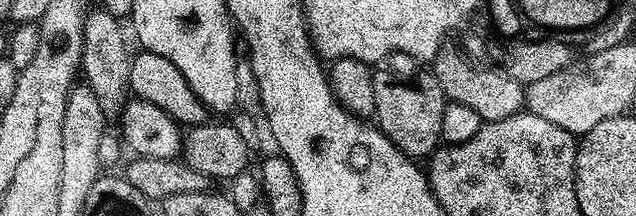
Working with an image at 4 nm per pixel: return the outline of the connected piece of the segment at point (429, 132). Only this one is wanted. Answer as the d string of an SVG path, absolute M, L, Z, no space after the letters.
M375 71L373 77L373 101L375 102L374 122L397 149L401 149L412 159L419 161L430 156L441 143L441 117L448 105L441 85L434 74L423 75L415 84L406 83L387 71Z

